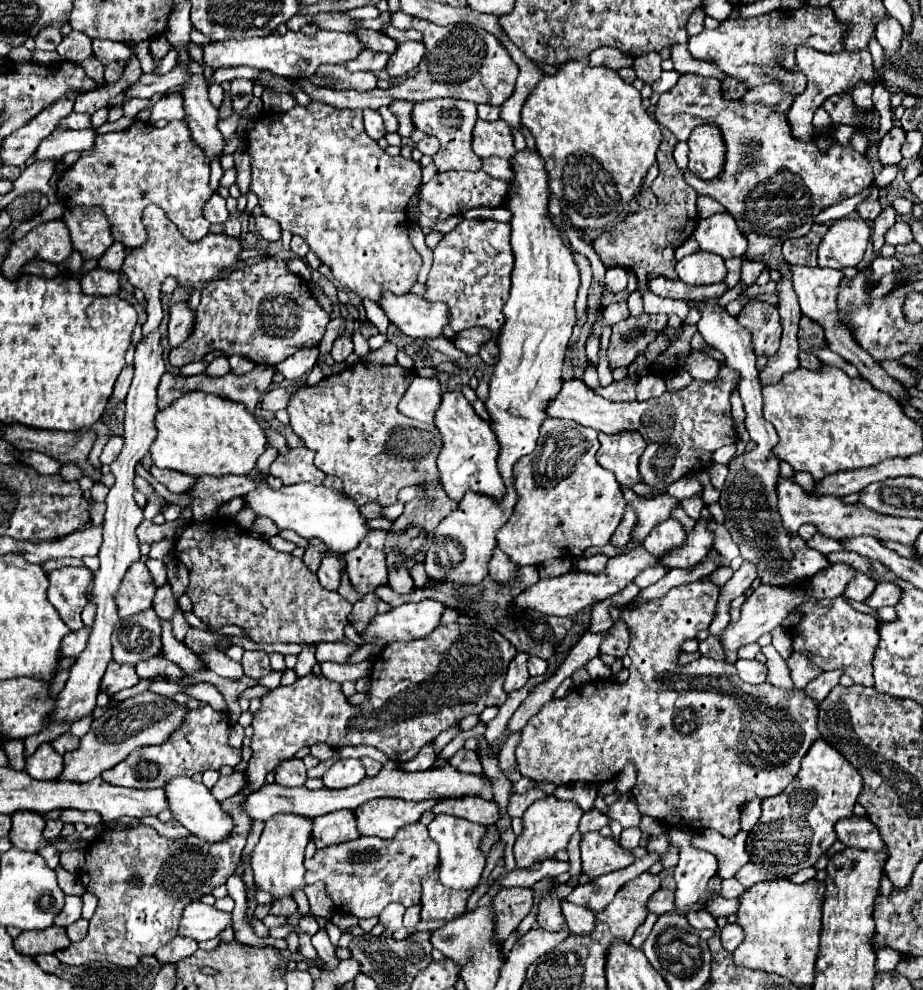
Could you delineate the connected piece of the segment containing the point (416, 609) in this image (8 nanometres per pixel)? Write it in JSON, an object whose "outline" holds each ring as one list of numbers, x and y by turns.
{"outline":[[419,601,375,615,361,633,361,645,391,645,395,641,423,639,439,625,443,609,439,601]]}

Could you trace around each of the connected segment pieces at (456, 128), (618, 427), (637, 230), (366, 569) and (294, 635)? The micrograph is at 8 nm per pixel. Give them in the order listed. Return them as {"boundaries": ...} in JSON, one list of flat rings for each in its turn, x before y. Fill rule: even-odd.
{"boundaries":[[[433,99,419,101,411,111,411,121,415,129,423,129,427,135,435,135,441,141,441,151,435,155,435,165,439,171,451,169,481,169,481,159,471,151,471,131,477,121,477,105,459,99]],[[721,367,719,375,715,381,699,387,699,381,691,381,685,389,679,391,665,391,661,397,649,399,649,401,633,401,633,403,615,403,615,401,607,401,599,395,595,395,583,381,579,379,571,379,563,383,561,393,557,395,557,399,547,407,547,415,549,417,561,417,561,419,573,419,577,423,581,423,583,427,591,427,595,431,607,433,607,435,615,435,617,431,637,431,643,435,643,439,647,441,647,451,641,455,639,461,639,473,643,477,643,483,647,487,651,487,657,493,665,493,665,487,669,487,673,481,677,481,679,477,691,475,695,471,701,471,705,467,711,465,711,455,715,449,723,447,723,445,731,445,735,443,737,431,735,431,735,421,731,417,731,369,729,367]],[[663,129,663,141,657,151,659,161,659,175,653,181,651,189,657,191,657,207,651,211,635,211,629,213,627,219,605,233,601,233,593,247,599,253,603,265,607,269,621,265,629,267,637,273,637,279,643,283,643,289,647,289,647,281,651,275,661,275,667,279,677,279,675,273,675,249,693,235,699,215,697,215,697,193,683,181,681,169,675,165,673,159,673,147,677,139,667,129]],[[387,529,369,531,355,549,345,553,345,569,351,585,363,595,375,591,379,585,387,585,387,561,383,551,387,533]],[[211,521,211,523,191,523,187,525,185,533,179,537,179,541,175,543,175,557,187,565,189,569,189,577,191,577,191,583,189,583,189,589,187,589,187,595,193,603,193,613,205,621,211,631,219,629,219,627,225,627,225,625,239,625,241,629,247,631,247,637,255,643,299,643,299,645,317,645,317,643,323,643,323,641,335,641,335,639,343,639,343,629,349,621,349,613,351,613,351,603,341,597,337,591,327,591,325,587,319,585,317,581,317,575,313,571,309,571,305,567,305,563,297,557,293,557,291,553,279,553,275,551,265,539,257,539,253,535,249,535,247,531,239,529,233,521]]]}

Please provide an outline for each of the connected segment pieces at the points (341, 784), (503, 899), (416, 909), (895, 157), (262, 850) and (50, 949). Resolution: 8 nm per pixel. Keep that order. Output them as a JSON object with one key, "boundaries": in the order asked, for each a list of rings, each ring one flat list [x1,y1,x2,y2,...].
{"boundaries":[[[341,759,323,775,327,789,345,789,365,779,365,767,359,759]],[[523,887,501,889,491,897,491,907,495,911,495,941,503,943,533,909,533,891]],[[413,905,413,907,409,907,409,909,405,911,403,925,405,925,407,929,413,929,419,919,421,919,421,905]],[[893,127,879,143,879,161,881,165,897,165,903,157,899,151,899,145,905,139,905,131,901,127]],[[273,815,269,821,265,821,265,829,261,833,261,839,257,847,253,849,253,861,251,867,255,871,255,883,259,889,273,895,273,899,289,897,293,889,305,887,305,867,303,867,303,853,309,843,313,829,313,821,305,819,301,815]],[[51,925,43,931,23,931,15,941,13,947,23,955,41,955,41,953,57,953,65,949,71,941,67,939,67,933,63,927]]]}

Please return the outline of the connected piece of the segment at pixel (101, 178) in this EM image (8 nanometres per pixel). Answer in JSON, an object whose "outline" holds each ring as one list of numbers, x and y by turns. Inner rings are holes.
{"outline":[[135,119,133,125,123,131,97,135,95,145,83,151,79,161,59,177,57,197,67,209,103,209,113,239,125,247,139,247,143,239,147,239,141,215,151,203,167,213,187,241,199,241,209,233,211,225,201,213,203,205,213,195,209,175,209,159,205,151,193,143,185,121,169,121,159,129]]}

